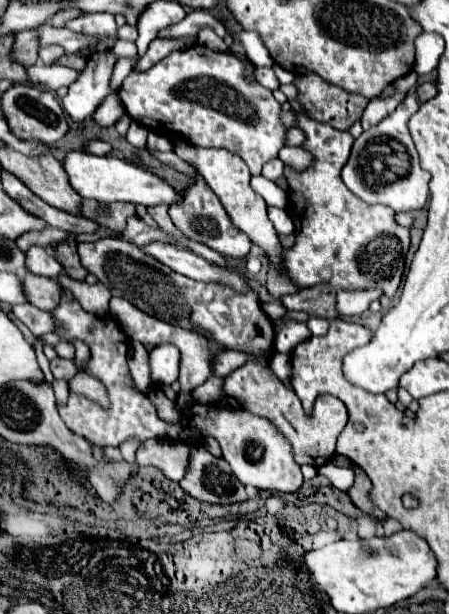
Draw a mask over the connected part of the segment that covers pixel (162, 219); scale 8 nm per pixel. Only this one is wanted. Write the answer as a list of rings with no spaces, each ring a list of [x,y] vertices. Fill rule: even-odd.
[[[167,205],[149,207],[147,211],[151,213],[151,217],[157,221],[157,225],[159,225],[167,235],[171,235],[173,239],[181,239],[181,237],[185,237],[185,235],[173,225],[173,221],[171,221],[171,217],[169,217],[169,207],[167,207]]]

